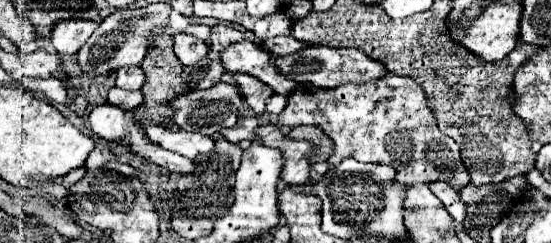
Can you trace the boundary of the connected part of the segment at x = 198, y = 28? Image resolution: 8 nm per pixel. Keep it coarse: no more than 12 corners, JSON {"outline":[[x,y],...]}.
{"outline":[[191,24],[178,32],[190,33],[208,41],[211,28],[206,25]]}

